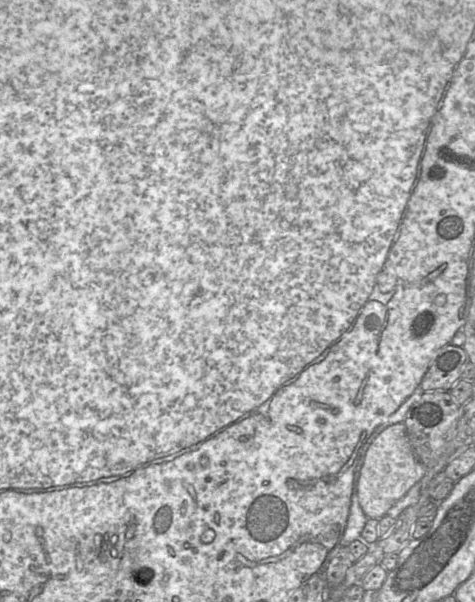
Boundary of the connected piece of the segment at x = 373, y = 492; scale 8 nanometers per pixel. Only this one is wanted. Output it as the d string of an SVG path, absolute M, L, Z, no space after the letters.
M403 423L386 427L366 443L357 462L355 485L359 504L368 519L380 519L401 499L411 487L419 483L425 476L427 468L421 464L410 445Z

